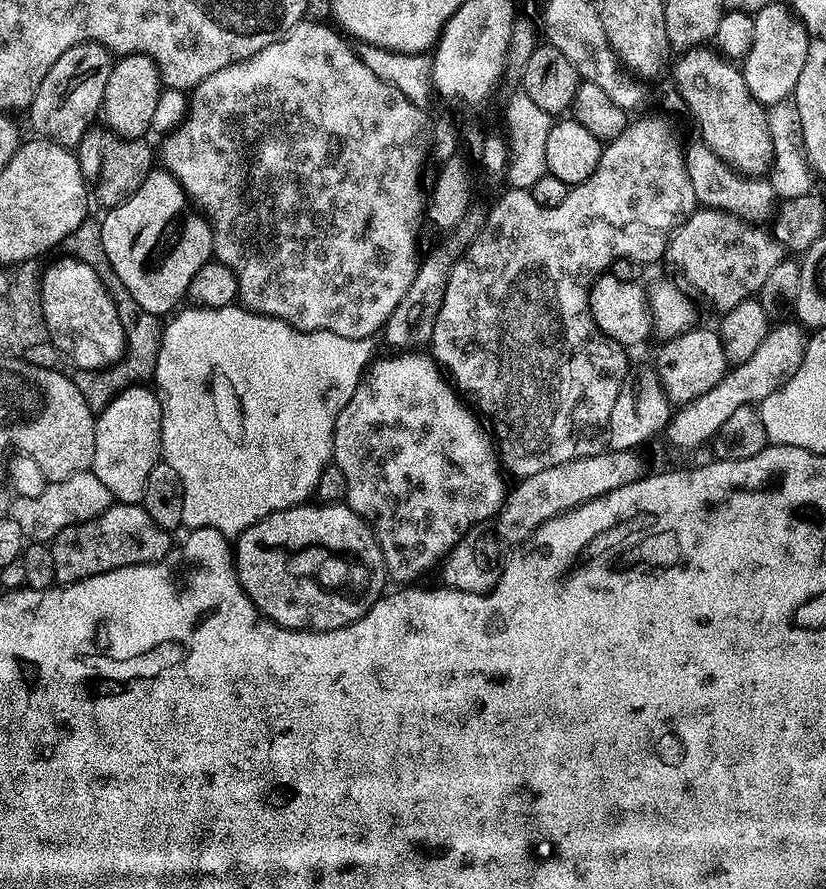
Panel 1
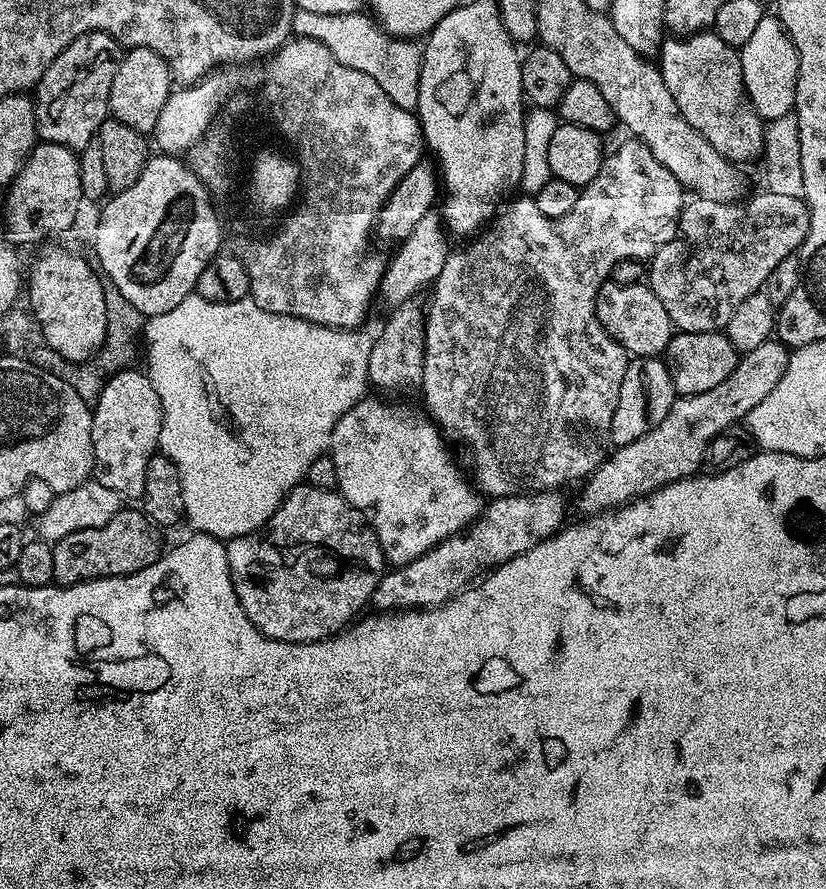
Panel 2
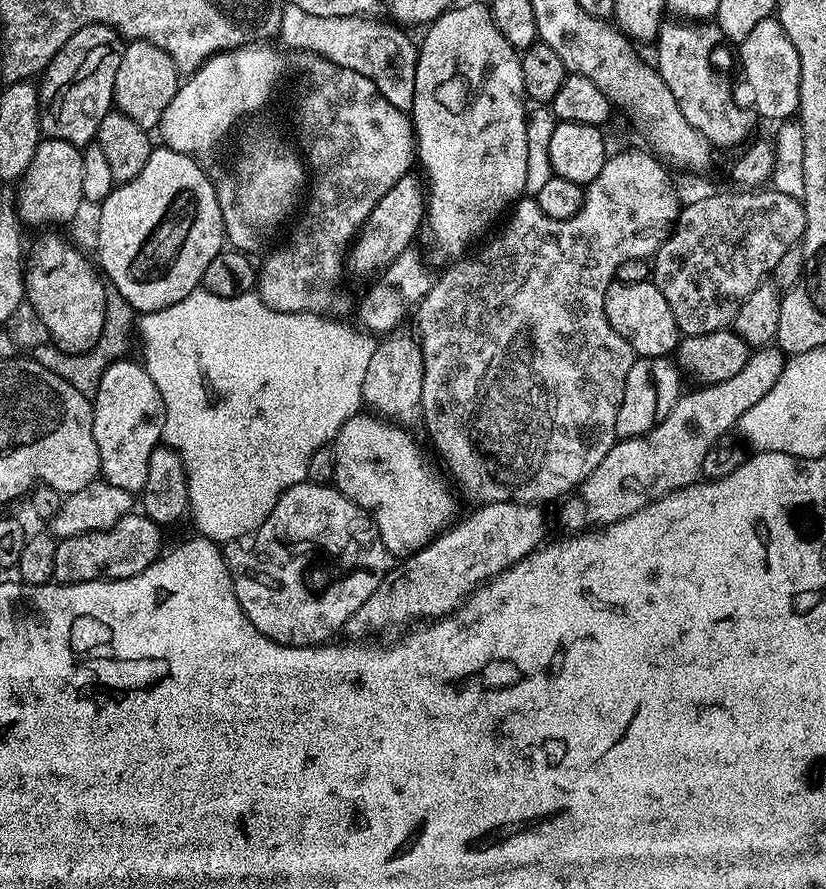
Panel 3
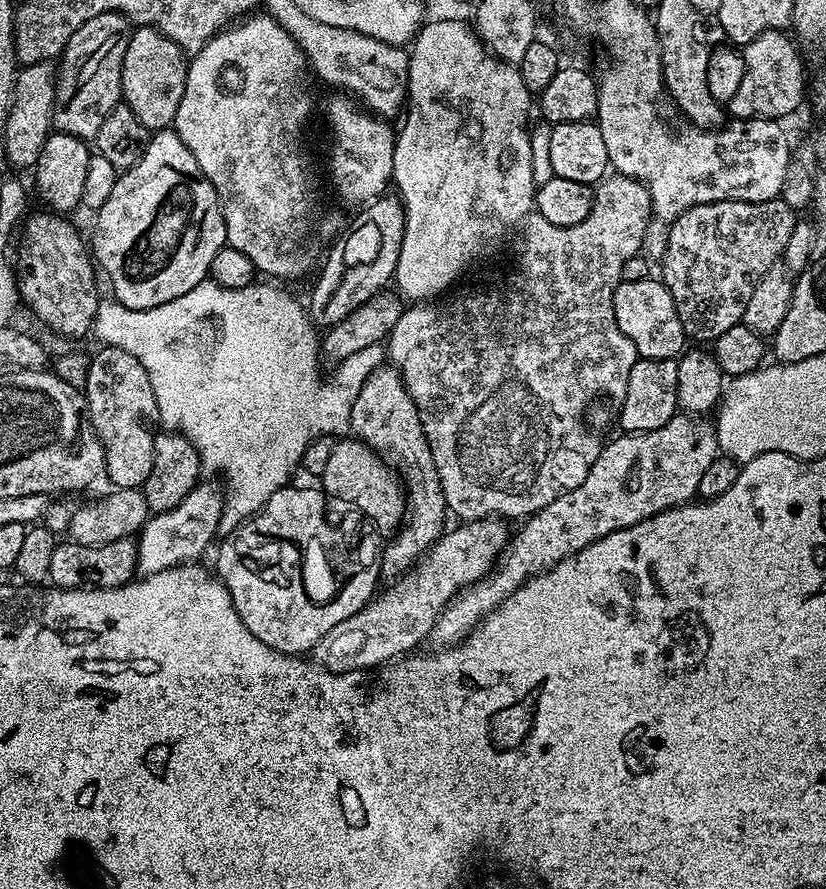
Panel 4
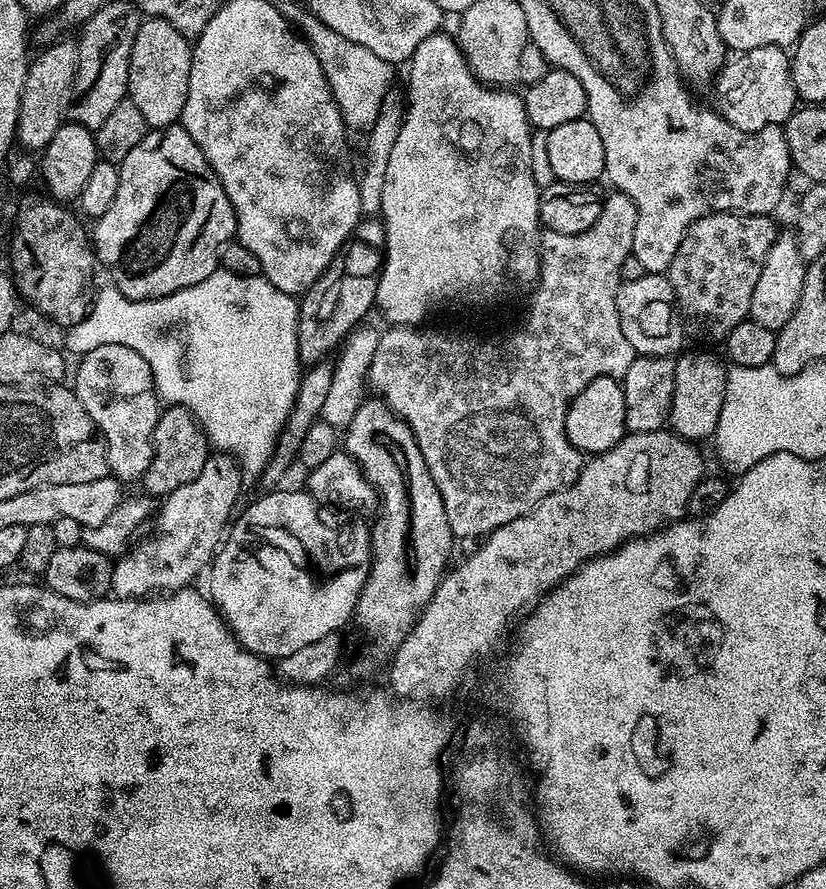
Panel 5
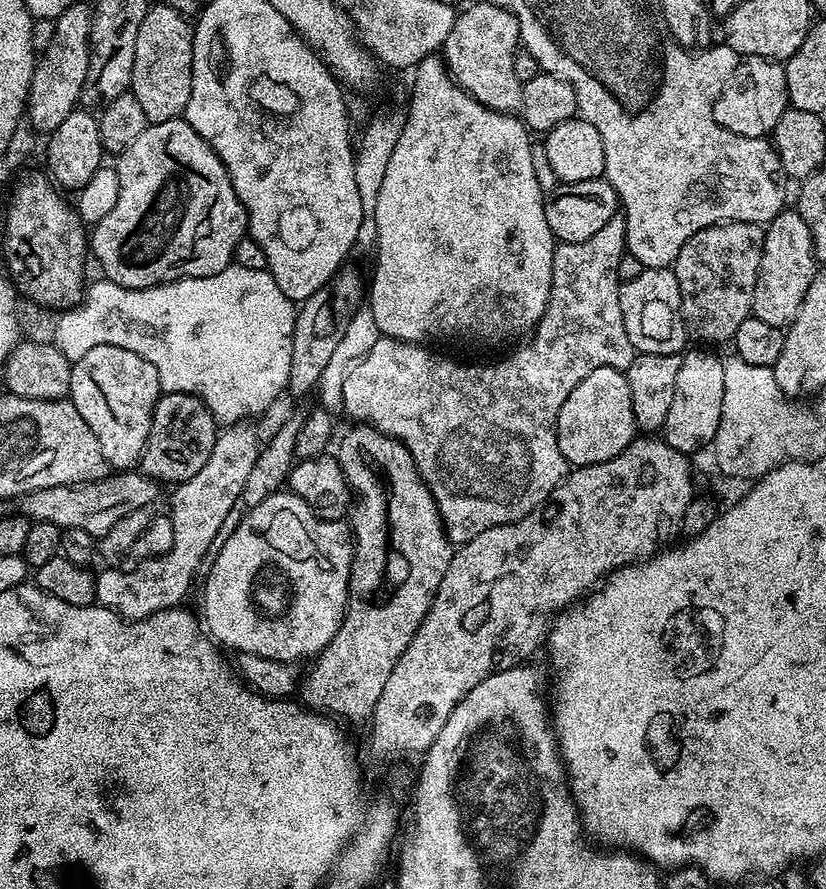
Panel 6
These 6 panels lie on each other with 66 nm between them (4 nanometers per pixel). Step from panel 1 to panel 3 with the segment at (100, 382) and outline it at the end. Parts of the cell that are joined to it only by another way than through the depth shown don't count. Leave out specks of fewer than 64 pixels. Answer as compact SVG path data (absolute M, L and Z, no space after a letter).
M112 287L105 289L106 314L103 316L103 330L99 336L99 342L88 352L68 353L49 342L44 345L36 346L30 350L30 358L40 366L50 370L52 374L58 375L63 381L70 383L74 389L78 390L83 396L95 397L97 388L100 385L102 374L105 373L106 366L110 365L116 359L121 359L127 352L128 332L134 326L136 316L135 309L125 299L112 300Z

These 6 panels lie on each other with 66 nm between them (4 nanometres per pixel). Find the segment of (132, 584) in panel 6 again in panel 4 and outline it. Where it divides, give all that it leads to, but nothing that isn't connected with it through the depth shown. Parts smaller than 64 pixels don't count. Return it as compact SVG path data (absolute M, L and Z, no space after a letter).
M208 478L197 484L194 490L190 490L190 494L186 494L186 498L182 498L182 502L178 502L178 506L149 515L138 533L136 549L136 567L144 576L153 576L167 568L199 561L201 559L199 556L208 547L209 549L213 547L220 532L224 489L217 481L215 484L212 480L215 479Z

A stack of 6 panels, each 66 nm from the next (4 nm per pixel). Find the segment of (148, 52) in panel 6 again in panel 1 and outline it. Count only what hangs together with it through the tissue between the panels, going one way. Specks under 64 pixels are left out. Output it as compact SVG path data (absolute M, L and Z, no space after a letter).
M139 54L121 55L113 63L110 78L106 78L102 120L105 120L103 123L107 131L121 140L139 140L147 137L152 132L154 110L158 107L161 91L160 69L151 58Z

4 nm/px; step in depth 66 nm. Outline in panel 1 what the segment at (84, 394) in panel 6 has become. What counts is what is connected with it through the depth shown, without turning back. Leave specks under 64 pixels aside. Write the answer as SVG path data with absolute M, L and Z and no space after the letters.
M148 386L122 389L96 416L94 458L90 471L110 490L113 501L140 504L146 494L150 470L161 463L162 410L159 395Z

